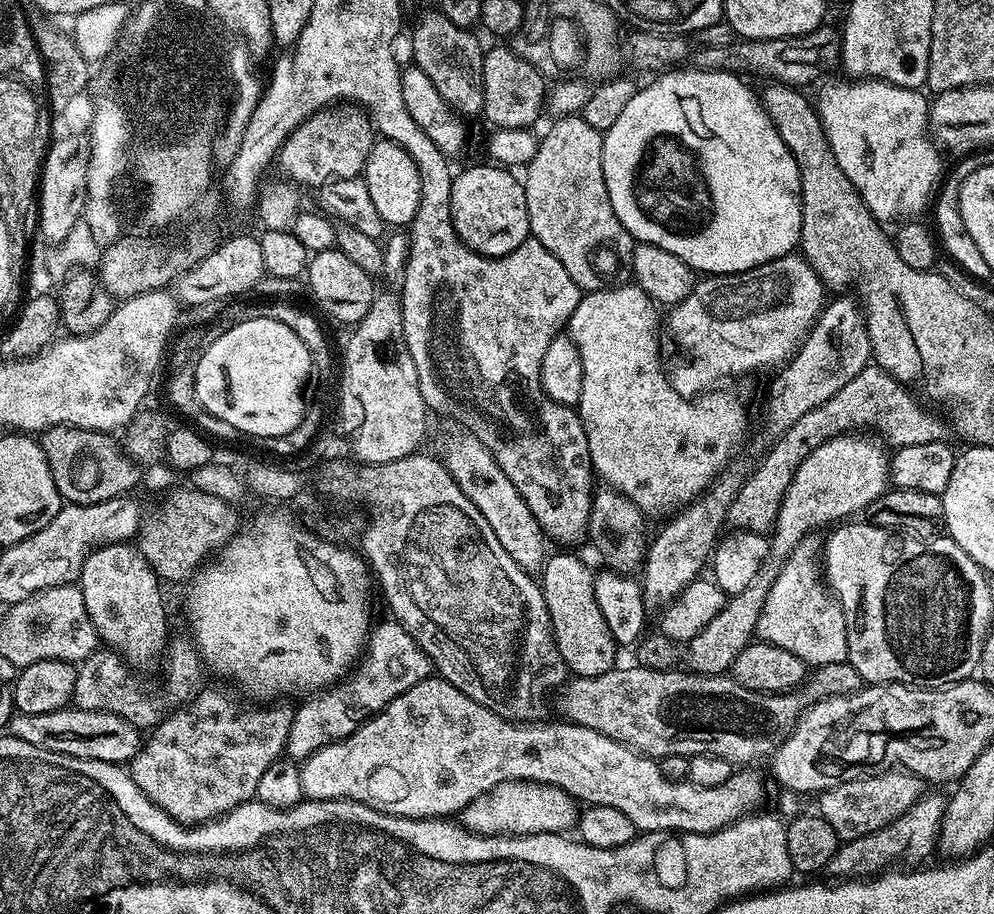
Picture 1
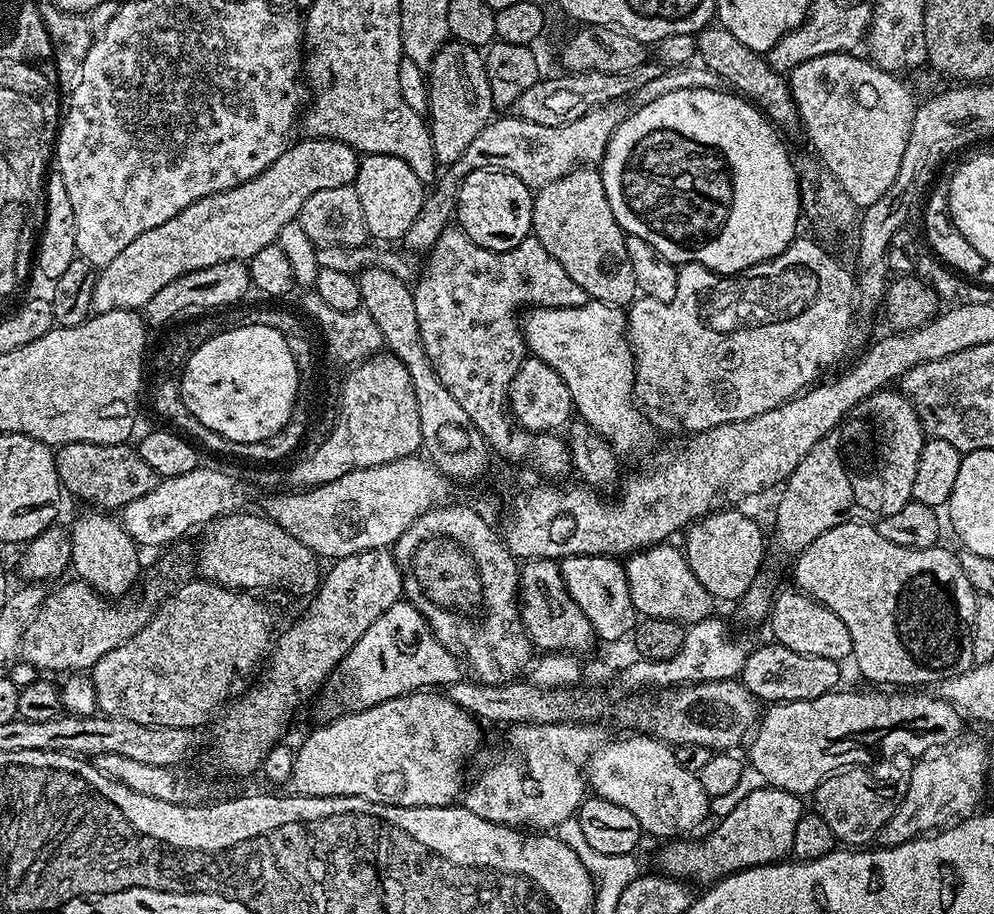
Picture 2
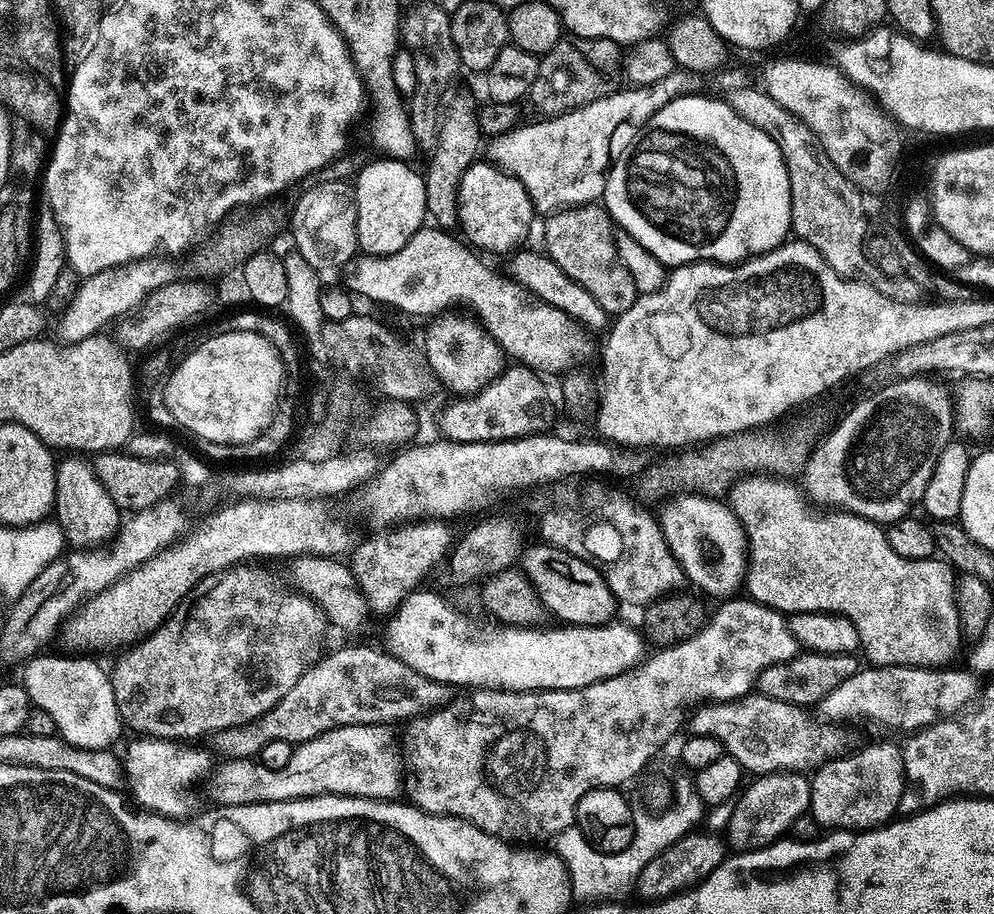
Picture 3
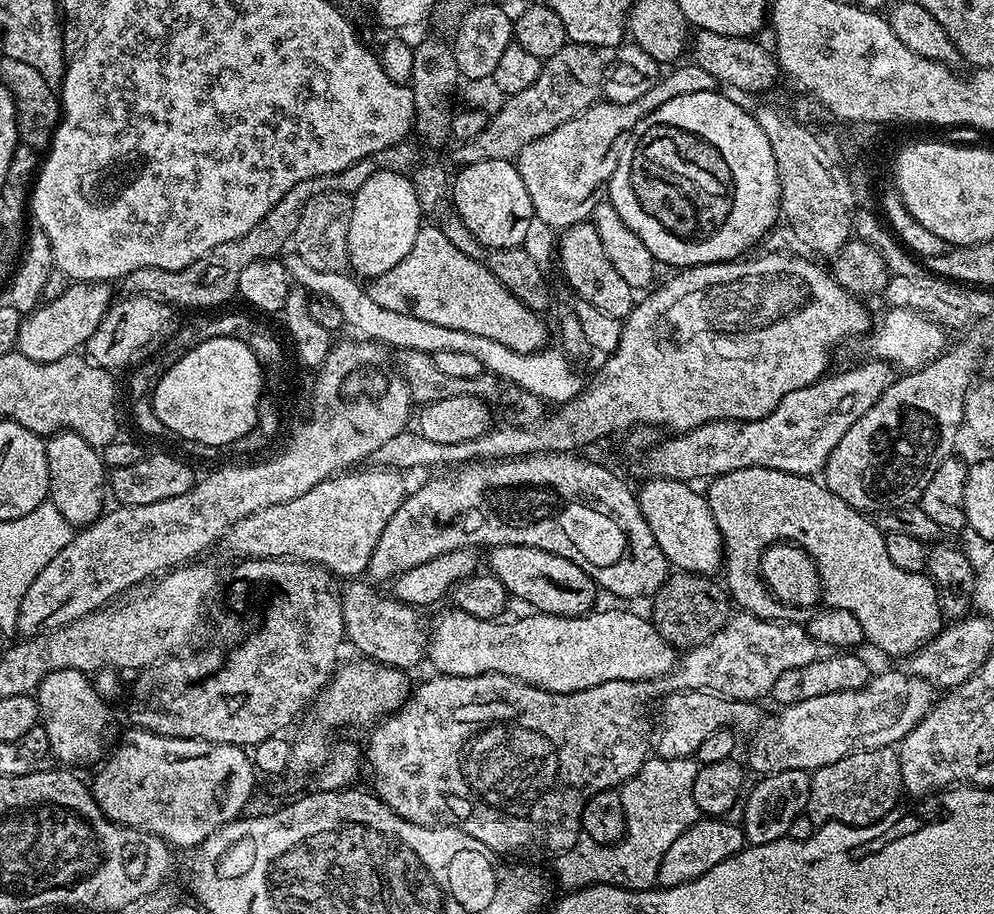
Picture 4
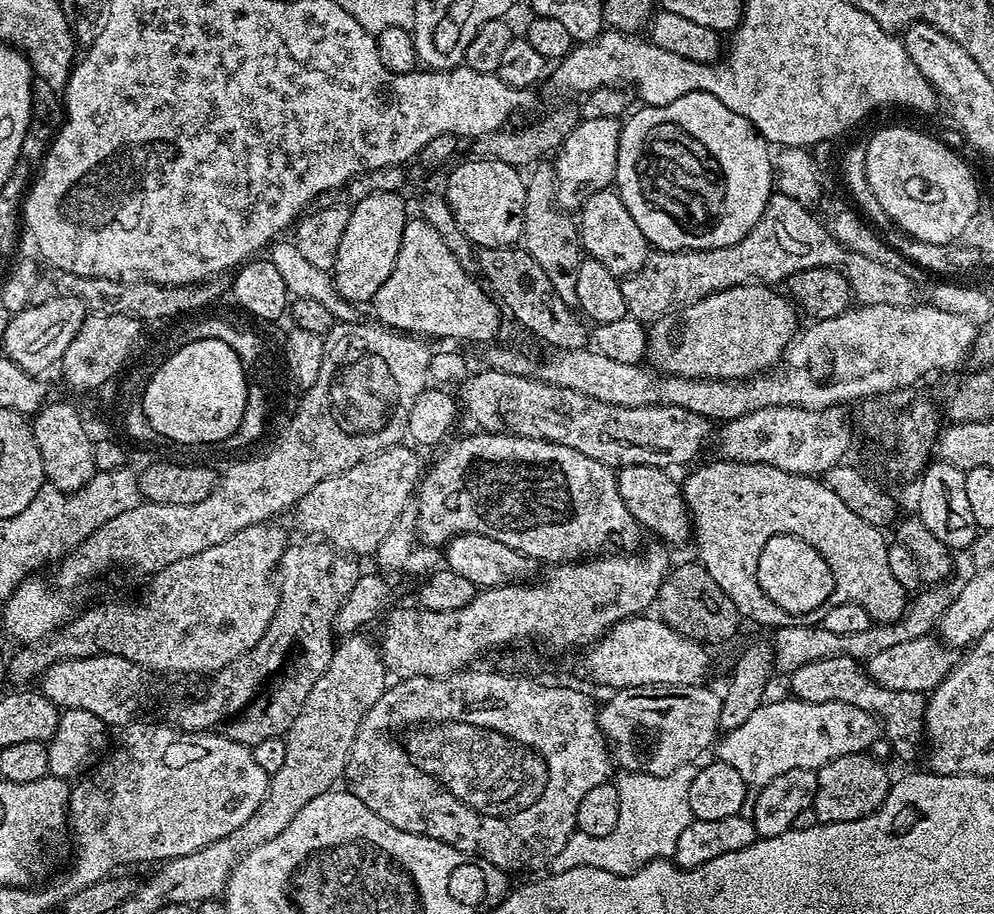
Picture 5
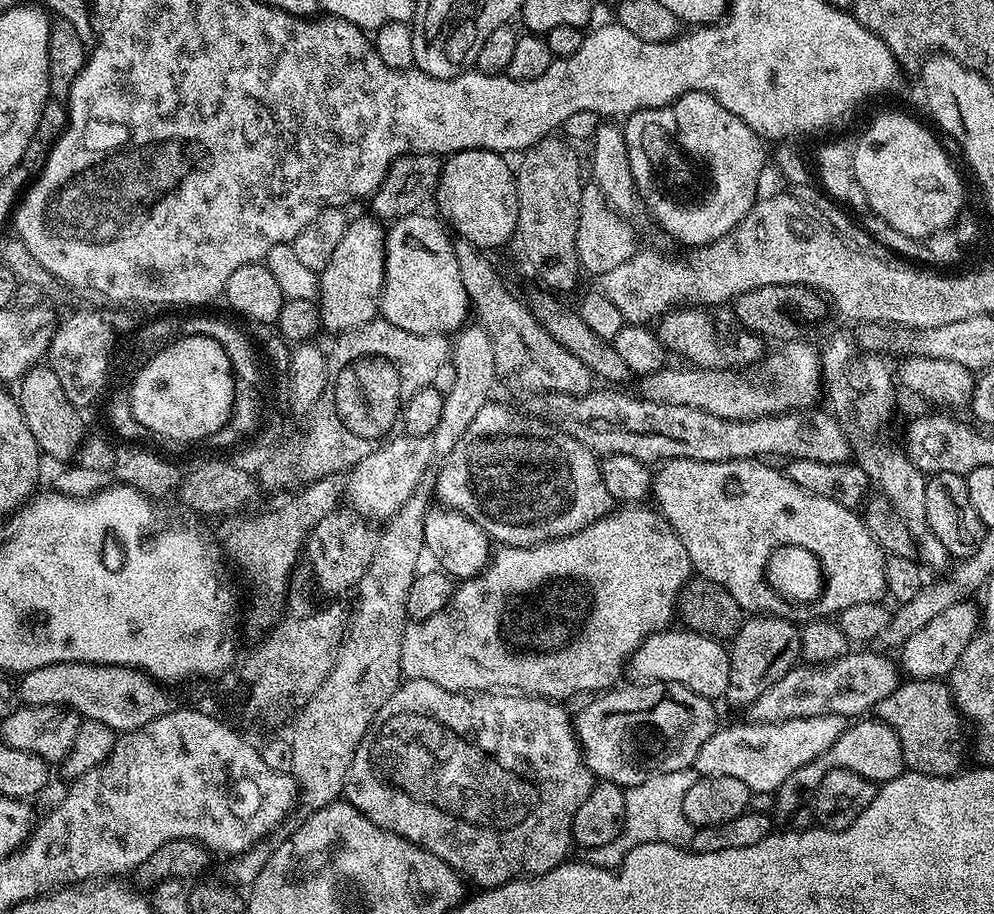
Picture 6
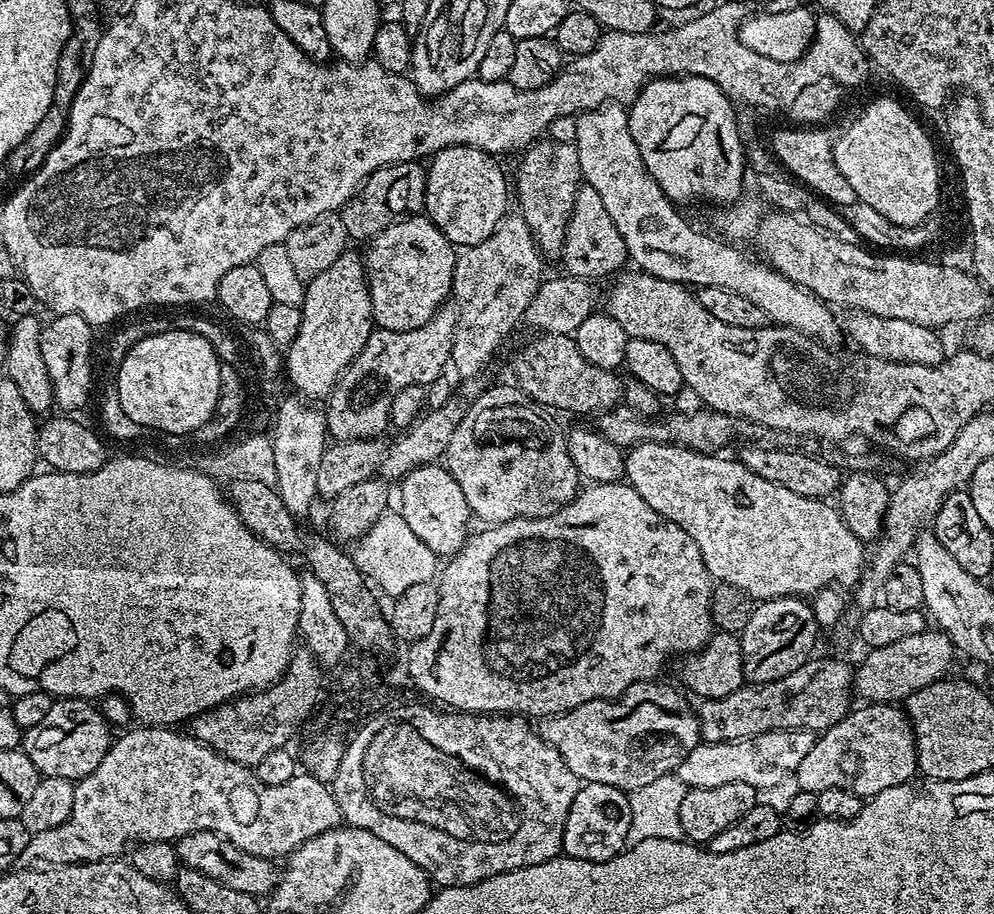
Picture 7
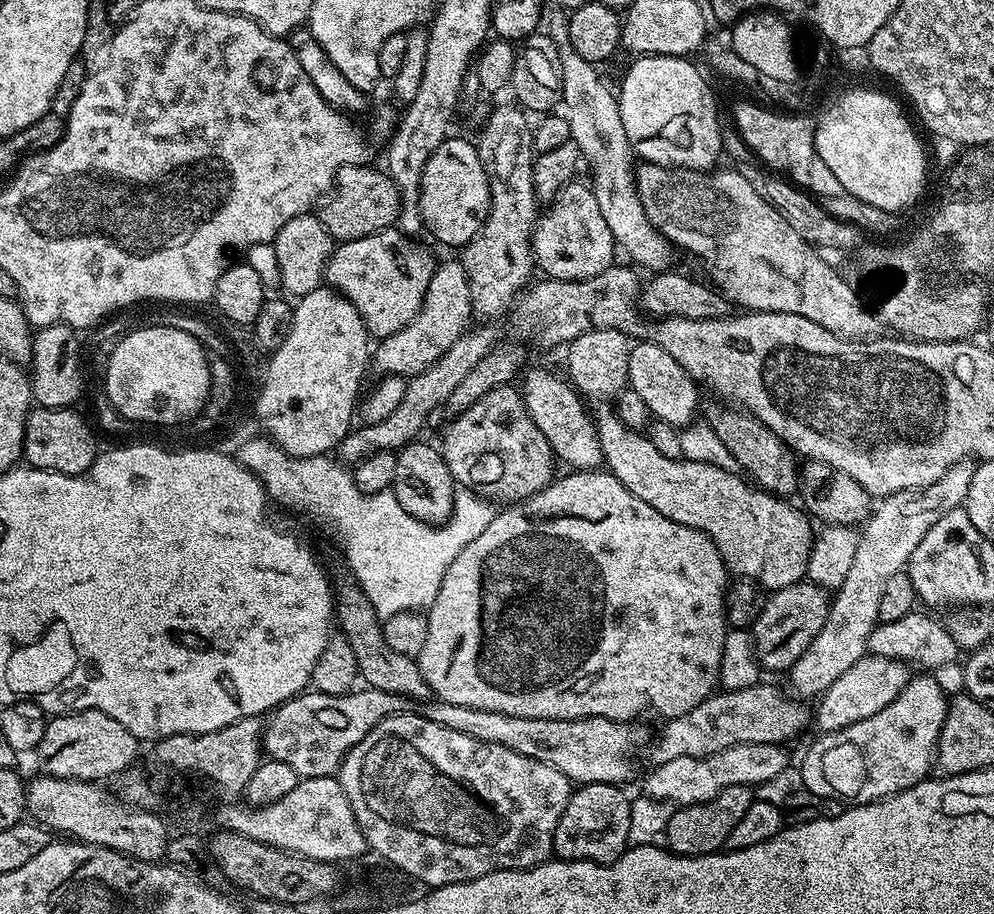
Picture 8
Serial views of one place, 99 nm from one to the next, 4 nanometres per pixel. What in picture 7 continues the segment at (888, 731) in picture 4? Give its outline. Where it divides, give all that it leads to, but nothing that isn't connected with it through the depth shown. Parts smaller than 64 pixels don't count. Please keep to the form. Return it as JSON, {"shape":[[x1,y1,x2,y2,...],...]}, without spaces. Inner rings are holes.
{"shape":[[774,730,730,742,701,742,694,746,694,750,690,750,690,754,686,754,686,758,682,758,674,774,687,789,722,786,726,782,746,782,757,790,764,790,774,787,787,776,789,779,795,773,798,762,810,754,812,743,813,733,806,730]]}

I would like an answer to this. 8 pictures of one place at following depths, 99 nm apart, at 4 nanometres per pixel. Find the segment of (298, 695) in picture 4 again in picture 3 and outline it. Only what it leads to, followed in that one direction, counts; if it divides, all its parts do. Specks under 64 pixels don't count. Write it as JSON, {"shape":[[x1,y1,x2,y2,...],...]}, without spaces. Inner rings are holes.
{"shape":[[233,566,202,578,202,582,198,582,188,591,187,598,177,604,171,616,163,624,159,624,143,640,131,645,121,655,125,656,113,668,111,666,110,675,114,699,117,702,117,712,123,723,129,729,132,727,136,734,144,738,159,738,171,742,184,742,184,739,196,740,199,736,208,738,213,732,221,732,227,728,254,722,259,716,269,712,284,695,289,693,290,686,294,686,294,682,298,682,298,678,309,663,308,651,315,646,320,631,323,630,324,624,326,625,326,617,322,611,306,610,304,608,304,596,301,596,299,591,289,590,286,594,278,594,278,590,264,590,262,588,262,574,248,567,252,566]]}

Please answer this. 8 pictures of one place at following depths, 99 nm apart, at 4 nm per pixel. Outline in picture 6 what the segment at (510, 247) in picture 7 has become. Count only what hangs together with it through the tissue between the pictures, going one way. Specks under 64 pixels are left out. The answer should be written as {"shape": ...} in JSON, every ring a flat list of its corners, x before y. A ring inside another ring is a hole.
{"shape":[[477,322,469,323,455,333,450,344,450,362,454,366,454,387,444,393,442,414,431,434,432,453,438,458,448,456,455,443,462,438,462,434,466,434,470,422,478,418,478,410,482,410,482,406,489,404,491,396,488,395,491,394,492,387,497,387,498,384,490,334]]}

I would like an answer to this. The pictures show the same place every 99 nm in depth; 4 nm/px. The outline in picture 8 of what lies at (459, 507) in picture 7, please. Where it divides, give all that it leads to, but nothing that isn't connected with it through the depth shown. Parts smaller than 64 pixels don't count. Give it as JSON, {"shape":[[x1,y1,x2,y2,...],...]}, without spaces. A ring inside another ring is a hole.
{"shape":[[417,438,396,452,394,478,390,491,396,495,398,506,402,506,406,514,427,524,440,526,452,513,458,485,446,466,443,451,437,445,435,448,434,445,423,444,422,441,423,439]]}

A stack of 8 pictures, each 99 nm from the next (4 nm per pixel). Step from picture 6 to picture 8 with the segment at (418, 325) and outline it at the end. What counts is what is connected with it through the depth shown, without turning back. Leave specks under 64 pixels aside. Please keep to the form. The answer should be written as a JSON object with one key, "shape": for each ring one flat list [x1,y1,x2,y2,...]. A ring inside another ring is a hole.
{"shape":[[393,226,366,238,337,243,333,247,324,271,327,287,346,297,354,310,358,310,368,328,369,337,383,338,402,330,424,305,434,259,422,245,416,243,420,242,405,236]]}

